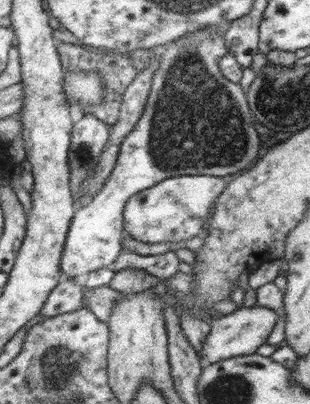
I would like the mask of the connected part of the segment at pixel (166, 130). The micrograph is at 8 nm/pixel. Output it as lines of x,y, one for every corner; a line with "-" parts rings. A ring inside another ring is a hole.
205,28
203,30
195,30
191,34
188,34
185,39
179,38
175,42
170,42
165,45
161,56
157,57
158,60
155,62
156,69
153,73
152,80
150,83
150,91
146,100
145,109
143,109
143,115
138,121
136,128
125,138
122,143
122,148
117,160
114,171
110,174
110,178
103,185
102,190
97,196
90,202
89,205
77,209
76,216
72,219
72,224
68,233
68,238
64,247
62,257
62,273
64,279
67,277
84,279
87,275
95,270
101,268
111,268
115,261
123,251
125,251
122,241
123,237
127,234
125,226
125,211
127,202
131,199
131,196
142,192
144,189
150,188
152,185
158,183
161,180
167,180
171,177
185,176
185,175
199,175
199,176
213,176
221,177
223,175
231,175
237,173
237,171
243,170
243,167
247,167
251,161
255,161
257,157
257,151
259,151
259,137
251,125
251,114
247,105
245,105
245,97
243,97
243,91
239,89
239,84
229,81
223,77
219,64
224,56
226,56
227,47
224,41
224,37
215,34
214,28

